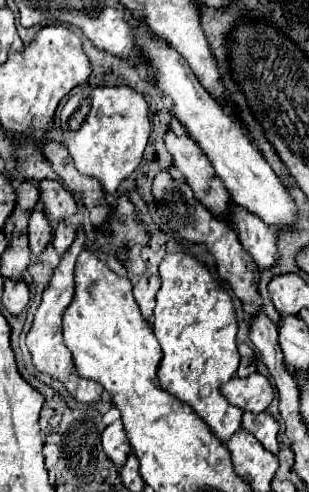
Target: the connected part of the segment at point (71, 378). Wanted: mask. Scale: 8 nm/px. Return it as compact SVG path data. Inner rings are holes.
M84 236L78 238L76 244L72 244L72 248L62 256L62 262L60 266L54 270L54 276L48 284L48 288L44 290L44 296L42 296L42 304L34 316L34 324L26 336L26 346L32 354L32 362L34 362L34 368L36 372L44 372L48 374L50 378L58 380L68 392L70 396L80 402L80 404L94 404L98 400L102 400L102 386L92 382L92 380L86 380L86 378L80 378L74 370L74 364L72 364L72 356L68 352L68 348L64 346L62 342L62 312L66 310L66 306L72 302L72 296L74 296L74 262L76 262L76 256L80 252L80 248L86 246L86 240Z

